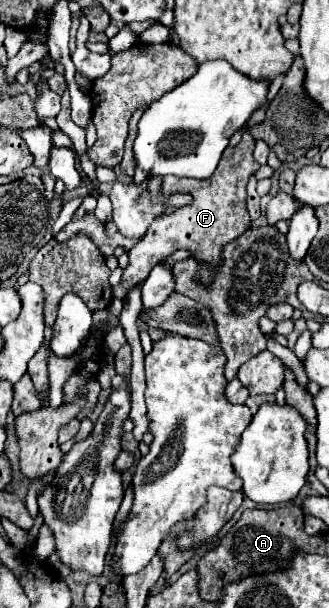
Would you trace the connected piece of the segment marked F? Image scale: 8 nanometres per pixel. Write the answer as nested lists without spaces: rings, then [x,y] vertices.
[[[244,132],[242,142],[238,146],[228,146],[224,150],[224,156],[218,164],[218,170],[212,176],[212,180],[218,182],[220,192],[210,192],[210,190],[198,188],[198,180],[194,180],[194,178],[166,176],[162,180],[162,196],[190,194],[192,202],[176,208],[170,214],[158,216],[150,224],[144,238],[140,238],[136,242],[136,246],[128,252],[130,254],[130,264],[124,268],[122,284],[132,288],[138,282],[146,280],[148,272],[158,262],[162,262],[166,256],[170,256],[172,252],[176,252],[180,248],[188,250],[200,266],[216,268],[216,266],[222,264],[224,244],[238,238],[240,234],[244,234],[250,228],[250,214],[248,214],[248,208],[246,208],[246,196],[248,196],[246,186],[248,186],[248,178],[260,168],[260,164],[252,156],[252,150],[254,150],[254,138],[248,132]]]

